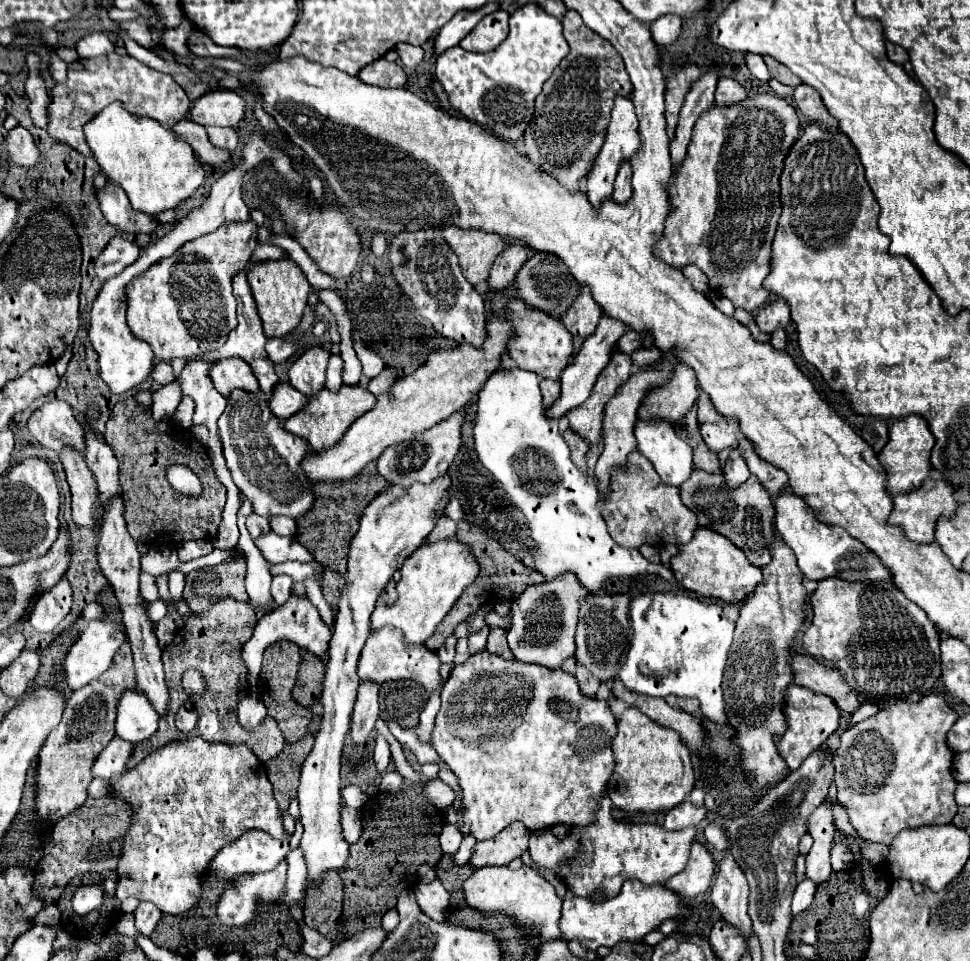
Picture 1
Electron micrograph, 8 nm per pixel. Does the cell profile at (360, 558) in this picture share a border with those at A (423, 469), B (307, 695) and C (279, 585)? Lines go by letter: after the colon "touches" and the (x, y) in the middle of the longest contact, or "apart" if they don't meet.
A: touches (416, 483)
B: touches (323, 678)
C: apart

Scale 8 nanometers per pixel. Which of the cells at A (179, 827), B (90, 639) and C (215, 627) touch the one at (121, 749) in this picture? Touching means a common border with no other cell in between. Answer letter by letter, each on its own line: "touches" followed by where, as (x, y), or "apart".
A: touches (120, 777)
B: apart
C: touches (129, 757)

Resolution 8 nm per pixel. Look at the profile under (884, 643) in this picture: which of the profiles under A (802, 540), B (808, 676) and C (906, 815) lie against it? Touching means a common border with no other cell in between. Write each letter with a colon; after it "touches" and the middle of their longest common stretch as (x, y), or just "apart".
A: touches (853, 580)
B: touches (839, 671)
C: touches (907, 701)

